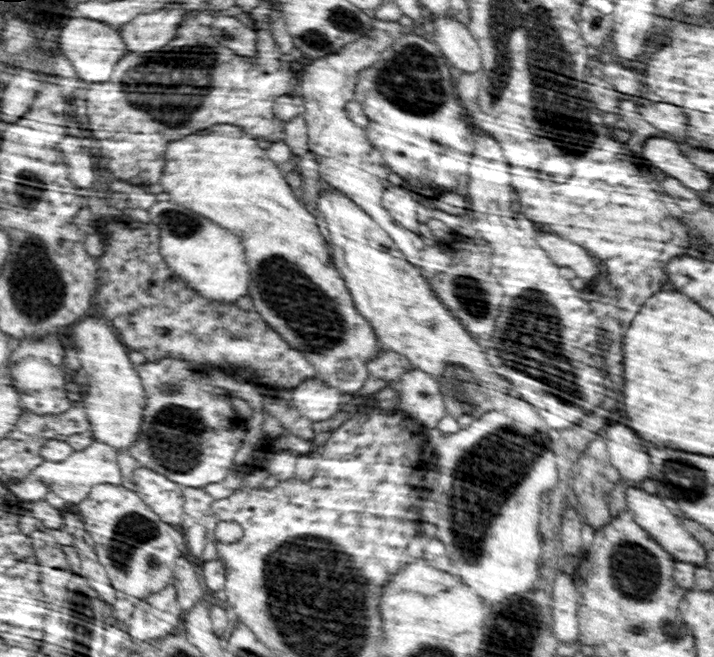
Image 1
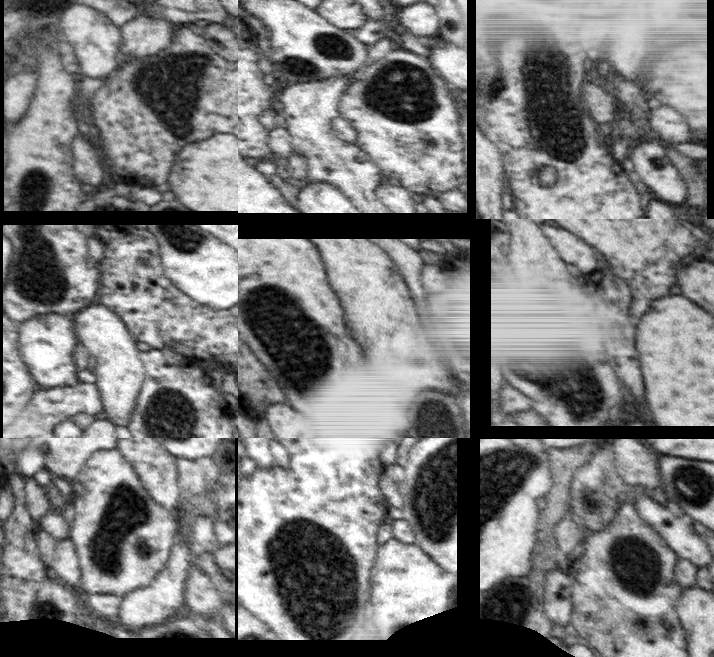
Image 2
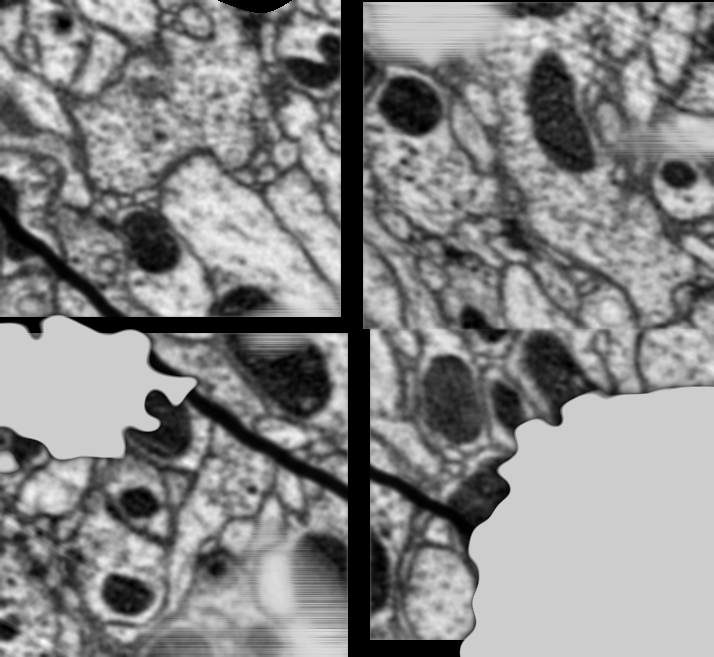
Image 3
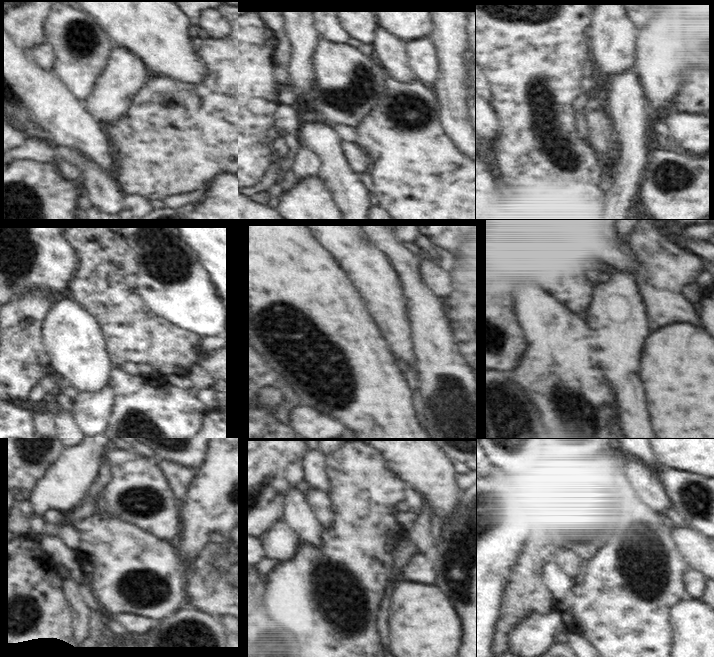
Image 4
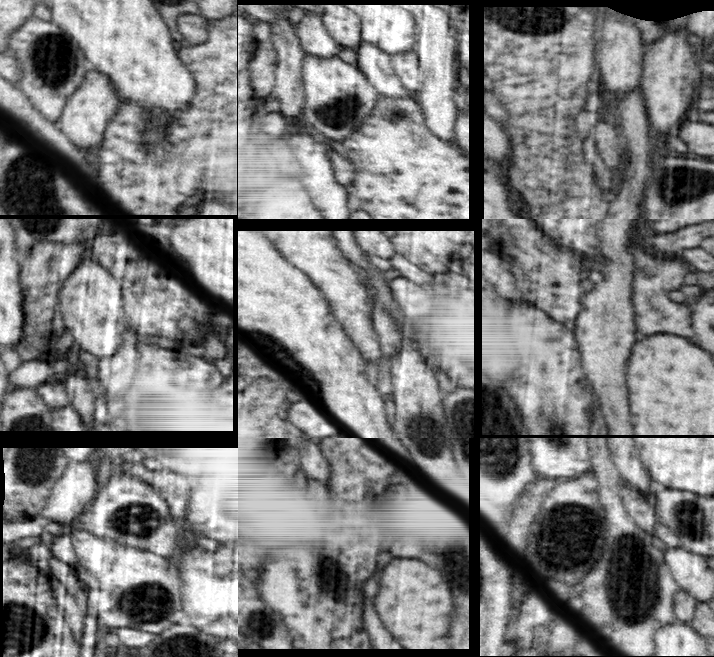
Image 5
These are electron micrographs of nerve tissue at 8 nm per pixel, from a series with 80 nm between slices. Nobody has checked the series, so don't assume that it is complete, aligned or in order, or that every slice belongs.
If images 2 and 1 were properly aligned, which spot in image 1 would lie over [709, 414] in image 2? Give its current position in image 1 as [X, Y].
[688, 424]

